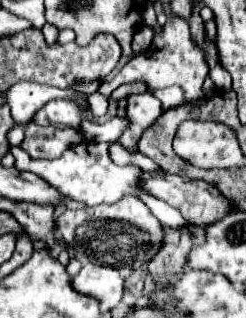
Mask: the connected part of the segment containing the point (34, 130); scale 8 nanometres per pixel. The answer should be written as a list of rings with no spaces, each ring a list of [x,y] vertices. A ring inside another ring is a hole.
[[[26,123],[24,127],[26,131],[20,147],[34,159],[56,159],[70,145],[76,145],[82,139],[80,133],[72,127],[54,129],[54,127],[34,125],[34,123]]]

